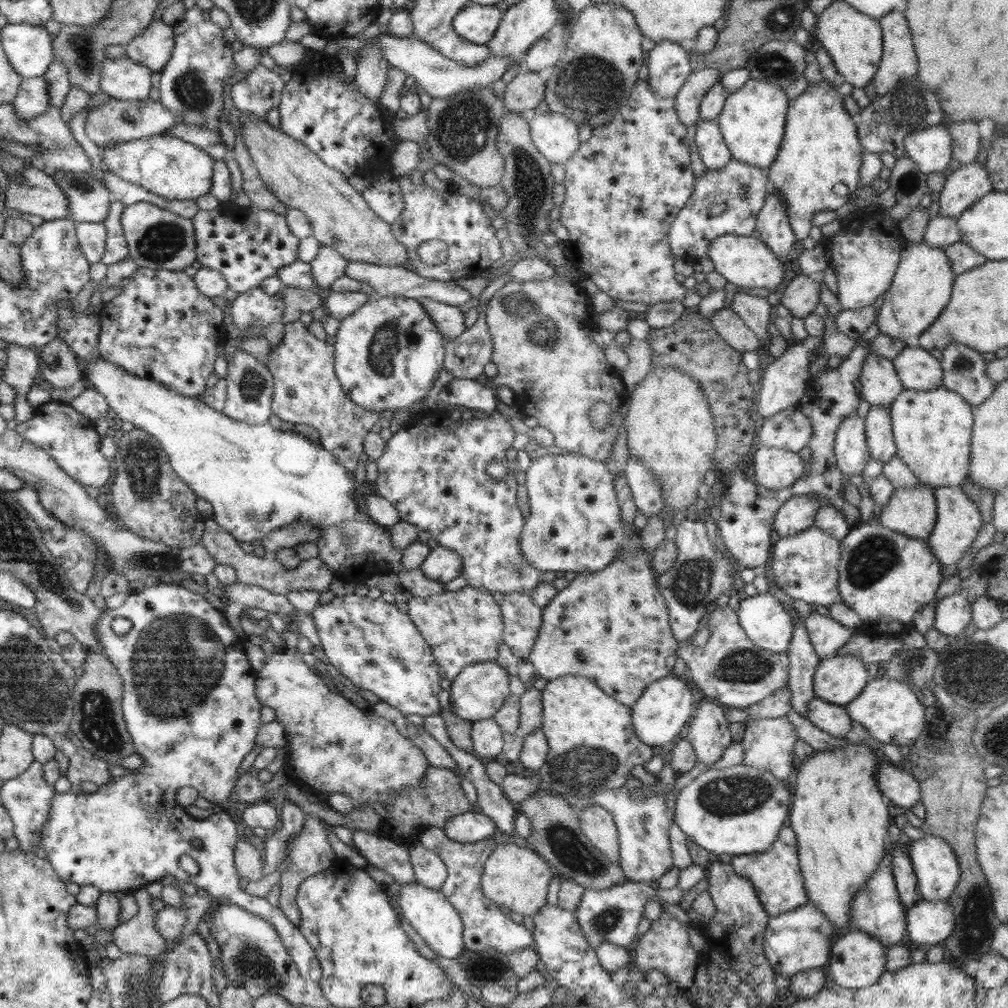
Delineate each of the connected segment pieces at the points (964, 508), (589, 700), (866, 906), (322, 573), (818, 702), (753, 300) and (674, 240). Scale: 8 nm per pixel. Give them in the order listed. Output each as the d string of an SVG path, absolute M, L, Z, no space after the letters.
M960 486L935 487L934 496L937 506L937 521L927 541L932 553L942 565L942 574L948 576L957 572L958 561L964 557L964 553L976 541L980 527L983 525L982 515L980 515L978 505L966 495Z
M564 675L563 677L558 677L549 681L545 688L541 690L541 693L542 709L544 709L544 712L542 712L543 720L541 730L544 732L546 742L548 743L548 752L543 766L540 767L536 773L540 776L540 780L542 780L546 789L552 788L552 790L562 792L562 794L572 794L572 796L587 798L590 797L590 792L595 789L620 788L625 786L632 768L643 766L654 756L654 747L650 747L650 745L644 743L644 741L640 741L640 737L638 737L634 731L634 726L632 725L632 709L606 694L604 690L596 685L596 681L593 681L591 678L586 678L580 675Z
M885 849L878 869L858 889L858 893L856 893L856 897L852 899L852 905L850 905L850 917L853 927L868 933L886 946L898 944L906 934L906 910L900 902L894 873L892 873L892 862L892 855L888 853L888 849Z
M214 519L204 520L204 532L200 537L200 543L206 547L208 554L214 558L217 564L230 565L237 572L237 582L243 586L258 586L273 594L288 595L298 590L312 590L323 593L329 590L335 574L328 565L318 556L310 560L303 560L296 569L286 569L276 559L276 553L267 552L265 557L246 553L238 541L230 533L224 531Z
M814 696L808 703L805 718L812 722L813 726L835 737L845 738L851 730L852 720L845 707L826 702L820 697Z
M735 292L729 299L729 307L742 317L748 328L764 343L770 344L768 324L774 316L774 308L768 304L767 298L749 295L746 292Z
M736 159L729 160L728 164L719 170L706 170L696 180L694 190L686 202L686 206L678 213L669 228L669 246L674 257L682 258L695 265L696 260L708 258L708 252L712 240L727 235L751 236L756 230L758 212L762 210L765 197L772 191L772 183L769 181L768 170L762 170L756 166L749 166Z

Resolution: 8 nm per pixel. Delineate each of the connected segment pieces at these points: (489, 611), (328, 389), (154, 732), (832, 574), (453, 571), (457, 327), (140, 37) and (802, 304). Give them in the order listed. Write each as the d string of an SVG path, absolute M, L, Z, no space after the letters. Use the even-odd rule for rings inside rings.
M466 586L457 592L446 592L442 595L429 598L410 598L408 602L408 615L417 630L424 637L425 642L431 647L437 666L440 668L440 677L452 681L466 666L476 662L488 662L497 659L498 646L503 643L503 619L500 604L496 602L486 589L475 589Z
M300 320L286 323L284 337L270 345L268 360L262 363L272 371L275 381L272 412L286 422L310 425L320 433L319 442L332 453L346 472L354 475L366 434L382 418L381 412L356 405L342 389L334 370L334 345L319 340Z
M146 581L143 586L144 590L130 591L126 601L122 606L116 609L107 609L103 612L103 616L97 623L96 631L100 645L103 647L103 655L107 660L117 669L118 674L122 677L123 684L123 696L122 696L122 712L125 724L127 725L128 733L132 738L132 743L136 747L136 753L140 754L144 758L146 766L142 766L136 770L132 770L129 775L117 777L114 782L110 784L104 784L104 786L98 785L97 792L85 793L82 791L69 790L67 793L59 793L55 791L52 802L50 803L50 811L48 811L48 819L42 825L40 829L40 840L42 840L41 848L44 848L47 860L51 863L51 866L56 871L56 874L60 877L60 880L64 882L74 882L80 887L84 885L96 886L100 892L118 892L118 891L130 891L132 892L137 888L148 886L154 881L161 881L167 874L173 875L176 879L184 880L184 882L190 882L194 884L198 889L202 888L209 893L214 899L223 901L226 903L236 904L244 910L259 916L270 922L274 926L274 930L280 936L280 940L284 947L286 947L287 953L292 957L294 964L296 964L299 974L302 978L306 978L310 981L319 983L322 978L322 969L320 961L316 957L312 945L305 939L305 936L298 930L298 927L294 926L286 915L282 912L280 907L268 903L266 897L260 897L252 894L248 894L244 891L244 883L242 878L238 876L237 869L235 868L234 861L234 849L236 843L240 840L241 827L239 824L232 821L230 816L224 812L220 807L226 800L232 798L234 792L234 785L238 778L238 768L242 764L246 754L248 754L255 746L256 736L261 726L261 713L260 709L263 707L262 703L258 700L255 693L255 672L248 663L245 651L243 650L243 642L246 639L242 639L235 634L235 631L229 626L227 619L223 616L223 611L213 608L210 603L207 602L205 596L191 592L176 583L162 583L158 581ZM114 618L126 618L132 622L132 628L126 632L126 634L116 634L110 624ZM183 786L192 786L198 790L198 796L209 800L216 804L217 809L214 809L214 813L205 819L198 819L190 816L186 810L176 802L177 789ZM192 840L200 840L198 846L192 846ZM182 854L190 855L200 867L200 872L196 875L186 873L179 865L179 859Z
M810 525L799 533L780 537L774 544L772 557L768 561L771 564L772 574L779 584L779 588L788 594L793 600L809 602L824 607L830 607L835 603L842 603L839 594L838 563L840 562L840 543L826 531Z
M438 545L430 550L430 554L422 562L420 569L424 571L427 578L446 584L460 577L462 560L456 551Z
M431 298L418 299L420 304L426 309L432 321L443 334L446 342L458 338L465 330L465 314L457 306L450 306L443 302L436 302Z
M161 19L152 21L142 32L124 44L125 55L133 61L160 72L174 49L174 27Z
M802 272L790 276L781 298L783 304L794 317L803 319L816 308L820 302L820 278L804 275Z

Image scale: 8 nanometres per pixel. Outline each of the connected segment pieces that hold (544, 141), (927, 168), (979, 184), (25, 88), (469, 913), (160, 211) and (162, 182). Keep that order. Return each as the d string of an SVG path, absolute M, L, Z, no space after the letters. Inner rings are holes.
M562 114L536 115L529 126L533 144L551 164L563 166L580 147L579 126Z
M946 123L910 134L903 144L906 155L926 175L944 173L952 160L952 138Z
M977 161L950 172L940 191L938 214L956 217L985 194L993 191L993 183L985 166Z
M44 77L23 78L13 103L21 120L32 120L51 107L50 89Z
M426 826L420 832L420 843L440 857L447 867L447 878L439 892L448 900L456 912L460 915L463 924L463 941L466 950L480 952L486 948L494 948L496 952L502 952L512 956L521 950L531 950L534 946L534 938L523 924L512 921L509 915L502 913L500 906L484 895L480 880L484 864L488 856L499 844L493 837L488 837L476 842L463 843L452 840L446 835L446 831L436 826Z
M136 202L124 205L120 221L124 227L129 257L139 267L183 271L197 260L197 243L192 219L178 216L150 202Z
M165 134L123 142L114 149L104 148L102 158L113 174L168 200L194 201L210 193L212 187L213 158L190 142Z

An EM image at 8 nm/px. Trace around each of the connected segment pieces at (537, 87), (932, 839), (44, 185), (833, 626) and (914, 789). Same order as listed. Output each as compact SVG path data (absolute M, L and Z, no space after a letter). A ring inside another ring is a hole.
M522 68L507 84L502 99L509 113L522 114L536 109L545 98L546 80L539 73Z
M922 835L922 838L911 841L906 848L916 880L918 894L924 901L947 901L960 882L960 864L952 847L939 836Z
M30 166L25 169L25 182L22 185L16 185L9 175L6 176L10 186L6 190L4 207L40 216L45 221L70 219L68 197L54 178Z
M810 614L804 618L805 626L808 630L810 643L815 654L827 659L835 656L848 642L852 632L826 616L820 614Z
M887 760L876 766L876 781L878 787L888 801L905 809L911 809L922 800L920 783L911 772L905 771L899 765Z

